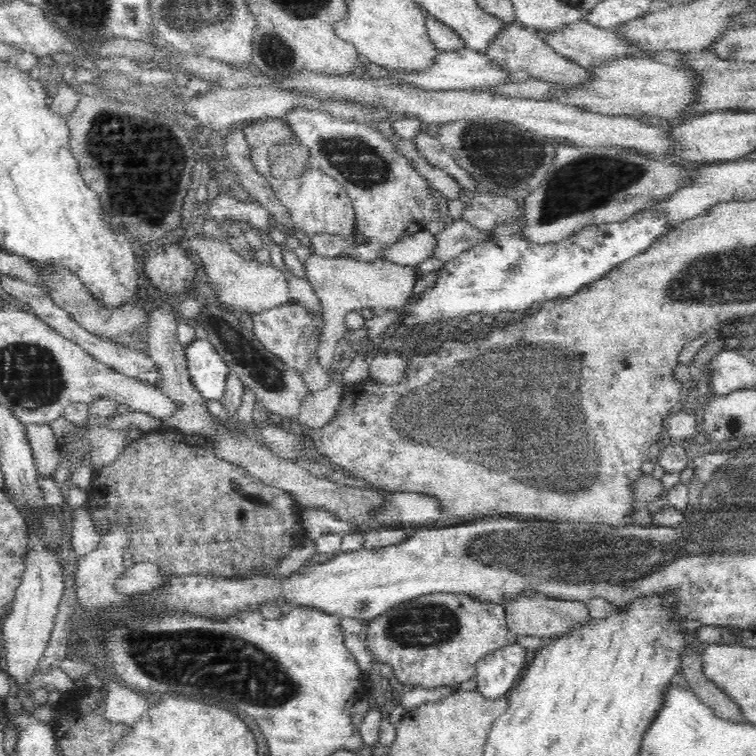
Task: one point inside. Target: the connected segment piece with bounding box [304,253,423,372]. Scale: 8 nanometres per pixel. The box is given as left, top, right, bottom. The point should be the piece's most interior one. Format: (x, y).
(343, 284)

